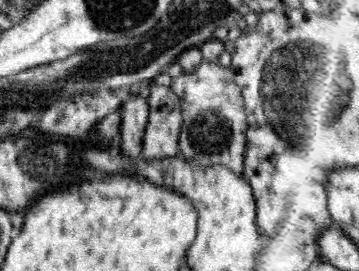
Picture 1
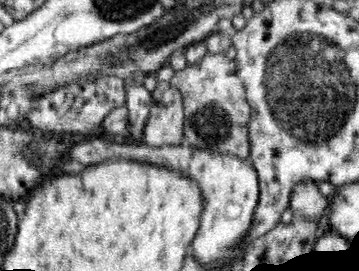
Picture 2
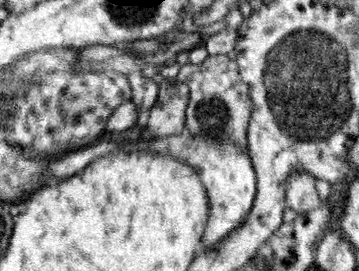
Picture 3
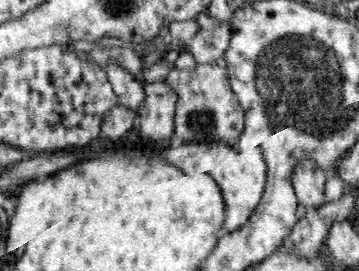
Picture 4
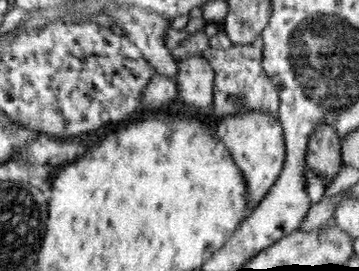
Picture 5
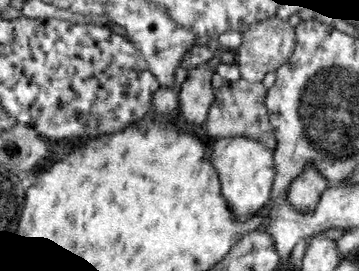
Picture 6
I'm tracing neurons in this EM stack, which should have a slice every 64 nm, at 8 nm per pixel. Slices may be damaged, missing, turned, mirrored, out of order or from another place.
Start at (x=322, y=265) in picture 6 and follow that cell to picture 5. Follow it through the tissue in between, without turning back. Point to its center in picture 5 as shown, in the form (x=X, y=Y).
(x=351, y=215)

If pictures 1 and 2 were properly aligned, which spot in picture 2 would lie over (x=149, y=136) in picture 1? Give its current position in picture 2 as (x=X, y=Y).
(x=152, y=129)

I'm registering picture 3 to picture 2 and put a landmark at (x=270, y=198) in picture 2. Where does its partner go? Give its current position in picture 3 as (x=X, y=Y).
(x=267, y=197)

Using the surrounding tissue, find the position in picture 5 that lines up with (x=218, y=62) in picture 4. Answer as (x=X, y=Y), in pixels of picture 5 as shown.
(x=251, y=41)

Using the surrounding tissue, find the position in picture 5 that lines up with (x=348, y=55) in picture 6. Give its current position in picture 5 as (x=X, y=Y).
(x=328, y=3)

